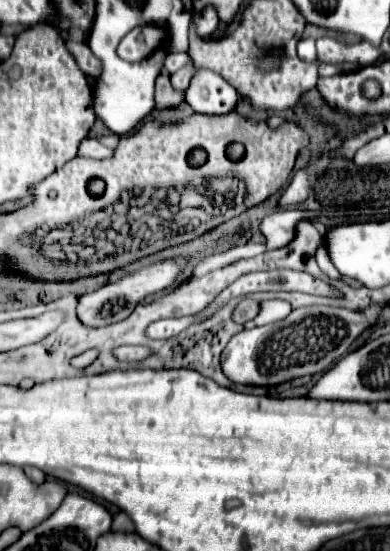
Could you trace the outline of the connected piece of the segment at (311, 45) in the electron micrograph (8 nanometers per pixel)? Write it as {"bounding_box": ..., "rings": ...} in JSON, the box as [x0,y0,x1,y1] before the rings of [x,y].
{"bounding_box":[297,38,319,62],"rings":[[[305,38],[305,40],[301,40],[299,42],[299,46],[297,46],[297,56],[303,60],[303,62],[319,62],[317,60],[317,50],[315,50],[315,40],[311,40],[311,38]]]}

